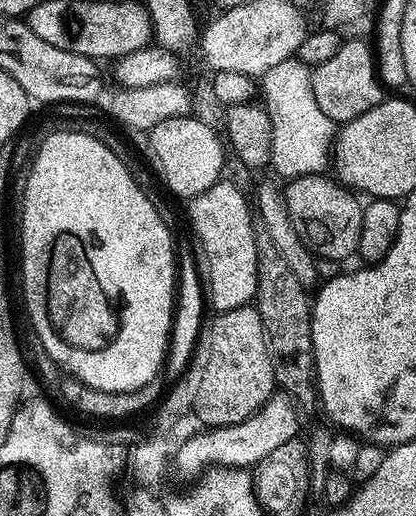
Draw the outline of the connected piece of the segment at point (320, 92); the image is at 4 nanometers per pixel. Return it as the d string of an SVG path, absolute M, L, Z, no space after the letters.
M360 39L341 42L338 53L330 57L330 61L322 61L322 65L311 68L314 101L322 108L322 113L330 117L332 122L343 125L354 121L354 117L362 117L366 109L374 109L374 105L384 102L385 88L376 73L376 60L371 46L368 47Z

